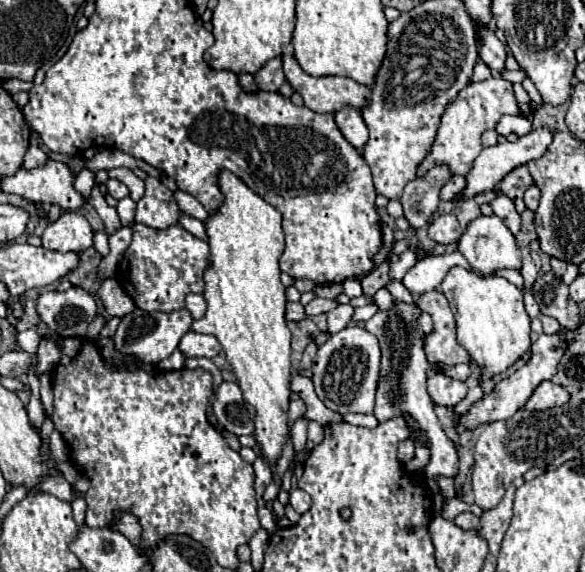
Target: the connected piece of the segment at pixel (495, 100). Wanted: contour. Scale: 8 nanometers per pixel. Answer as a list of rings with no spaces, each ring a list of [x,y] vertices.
[[[491,77],[487,81],[477,81],[471,83],[467,89],[459,93],[459,97],[445,109],[441,117],[441,125],[433,143],[431,153],[425,157],[425,161],[419,165],[417,175],[423,175],[433,167],[433,163],[447,163],[453,171],[453,175],[467,175],[469,169],[473,167],[473,161],[481,153],[481,135],[487,129],[495,129],[497,121],[505,115],[521,115],[519,103],[513,97],[513,87],[509,81],[503,81],[499,77]]]

